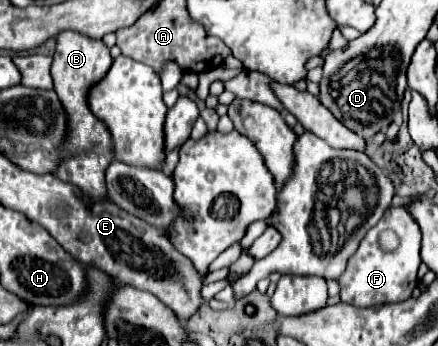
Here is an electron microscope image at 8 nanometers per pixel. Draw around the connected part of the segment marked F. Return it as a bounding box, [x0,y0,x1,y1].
[340,206,420,306]

